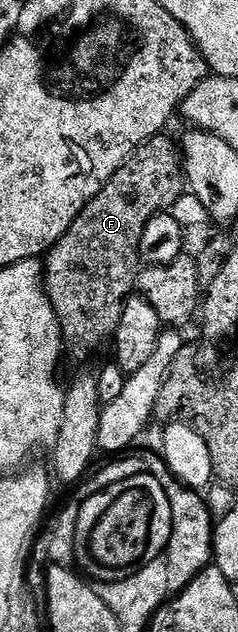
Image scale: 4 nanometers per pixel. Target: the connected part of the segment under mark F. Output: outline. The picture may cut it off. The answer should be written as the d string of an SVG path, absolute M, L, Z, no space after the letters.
M167 134L154 136L152 140L147 140L144 144L134 152L131 157L124 162L113 174L113 178L109 178L107 185L96 194L94 198L85 206L85 210L81 210L81 214L77 214L77 218L69 226L69 230L63 235L57 243L51 247L50 252L46 253L45 263L43 265L43 291L46 292L49 302L53 306L53 310L57 314L59 324L63 327L63 342L75 356L87 356L90 352L98 350L102 344L110 345L115 339L115 331L117 330L117 322L121 322L121 310L123 303L127 297L136 291L135 278L139 274L141 261L139 259L139 239L145 230L145 226L160 212L171 209L177 202L177 198L181 198L185 194L185 173L183 170L183 157L180 149L173 141L167 137Z

